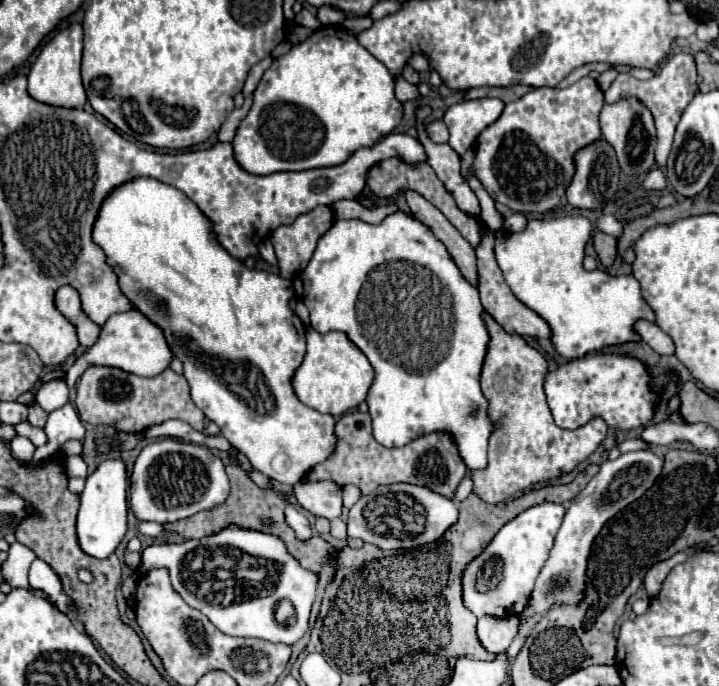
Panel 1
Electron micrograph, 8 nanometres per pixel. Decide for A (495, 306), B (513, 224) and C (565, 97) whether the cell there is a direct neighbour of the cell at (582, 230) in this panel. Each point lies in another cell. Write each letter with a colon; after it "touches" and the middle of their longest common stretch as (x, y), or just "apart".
A: touches (514, 294)
B: touches (522, 231)
C: touches (538, 215)

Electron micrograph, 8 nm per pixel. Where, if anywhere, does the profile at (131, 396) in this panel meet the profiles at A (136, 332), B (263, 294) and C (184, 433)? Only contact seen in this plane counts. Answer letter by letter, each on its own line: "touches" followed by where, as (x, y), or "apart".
A: touches (122, 370)
B: touches (192, 399)
C: touches (177, 419)

